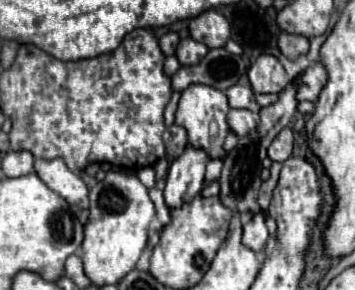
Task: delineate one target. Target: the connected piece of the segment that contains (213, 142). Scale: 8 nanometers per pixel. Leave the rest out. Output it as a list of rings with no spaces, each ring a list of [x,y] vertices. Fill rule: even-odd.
[[[191,84],[187,86],[187,90],[181,92],[181,100],[175,112],[175,124],[183,126],[187,130],[189,136],[189,144],[205,148],[209,152],[211,158],[223,158],[225,150],[223,150],[223,140],[229,132],[225,114],[229,110],[227,104],[227,96],[225,92],[213,88],[213,86],[203,86],[203,84]]]

